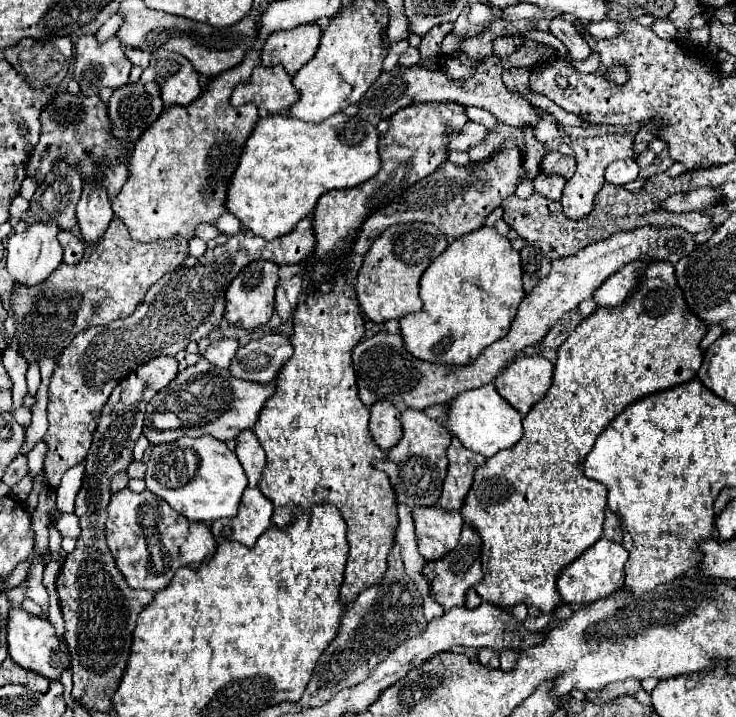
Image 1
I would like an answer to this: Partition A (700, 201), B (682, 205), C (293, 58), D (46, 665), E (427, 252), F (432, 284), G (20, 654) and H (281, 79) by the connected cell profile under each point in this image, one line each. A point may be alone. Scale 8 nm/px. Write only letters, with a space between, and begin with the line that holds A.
A B
C
D G
E
F
H

